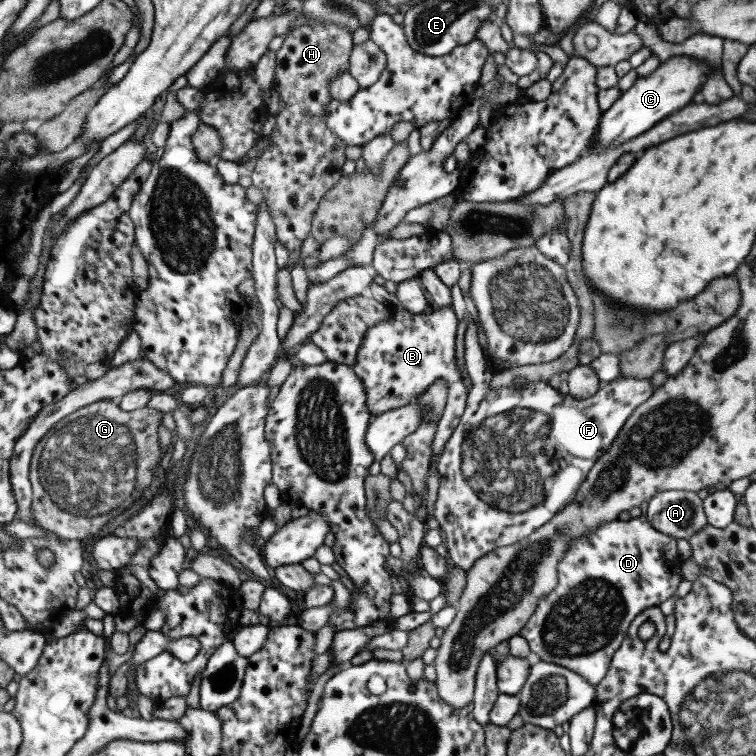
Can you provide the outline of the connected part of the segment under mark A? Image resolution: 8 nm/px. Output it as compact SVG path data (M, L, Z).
M665 490L653 496L645 516L658 532L679 538L688 538L707 522L703 500L689 490Z

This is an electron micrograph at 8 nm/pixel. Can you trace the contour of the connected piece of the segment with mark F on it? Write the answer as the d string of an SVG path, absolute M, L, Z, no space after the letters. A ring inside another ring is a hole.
M474 372L474 381L472 381L472 388L468 392L464 414L438 460L437 469L438 474L440 474L440 483L434 517L430 520L430 523L437 525L446 535L447 554L450 555L449 560L451 564L458 565L466 572L472 568L472 565L481 556L492 552L495 548L514 544L530 536L530 533L546 524L558 511L561 511L567 504L570 504L574 500L576 491L578 491L580 485L584 482L589 470L600 459L602 453L612 447L614 440L622 431L622 426L632 416L633 410L638 408L638 405L642 404L642 402L646 402L654 394L654 390L657 390L652 385L650 379L637 380L633 377L620 377L613 382L603 384L592 396L585 399L577 399L568 393L566 395L561 394L549 382L544 382L544 380L542 382L528 381L524 385L520 385L520 387L518 385L500 388L488 387L487 390L486 382L486 376L483 376L480 372Z

